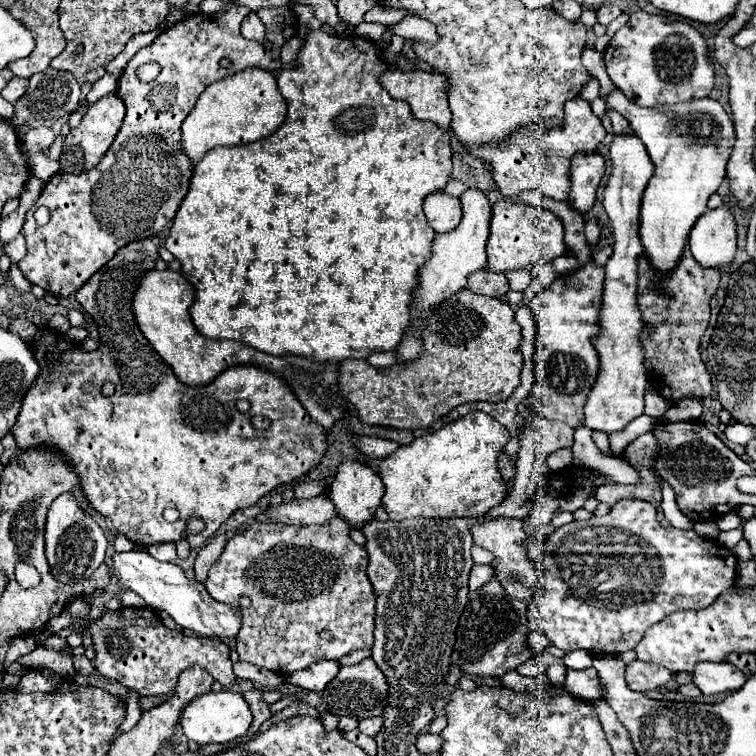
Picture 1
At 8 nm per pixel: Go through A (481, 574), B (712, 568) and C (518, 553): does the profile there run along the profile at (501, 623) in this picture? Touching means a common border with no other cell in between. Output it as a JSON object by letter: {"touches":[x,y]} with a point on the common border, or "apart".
{"A":{"touches":[483,585]},"B":{"touches":[527,617]},"C":{"touches":[507,593]}}

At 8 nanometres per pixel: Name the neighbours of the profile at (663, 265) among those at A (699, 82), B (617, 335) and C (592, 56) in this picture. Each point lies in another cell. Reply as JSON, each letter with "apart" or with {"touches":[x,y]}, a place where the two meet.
{"A":{"touches":[659,105]},"B":{"touches":[644,188]},"C":{"touches":[609,93]}}

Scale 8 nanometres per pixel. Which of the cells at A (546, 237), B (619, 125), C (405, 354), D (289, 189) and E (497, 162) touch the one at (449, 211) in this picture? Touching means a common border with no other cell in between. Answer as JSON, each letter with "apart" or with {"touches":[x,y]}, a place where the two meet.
{"A":"apart","B":"apart","C":{"touches":[458,224]},"D":{"touches":[424,212]},"E":"apart"}

